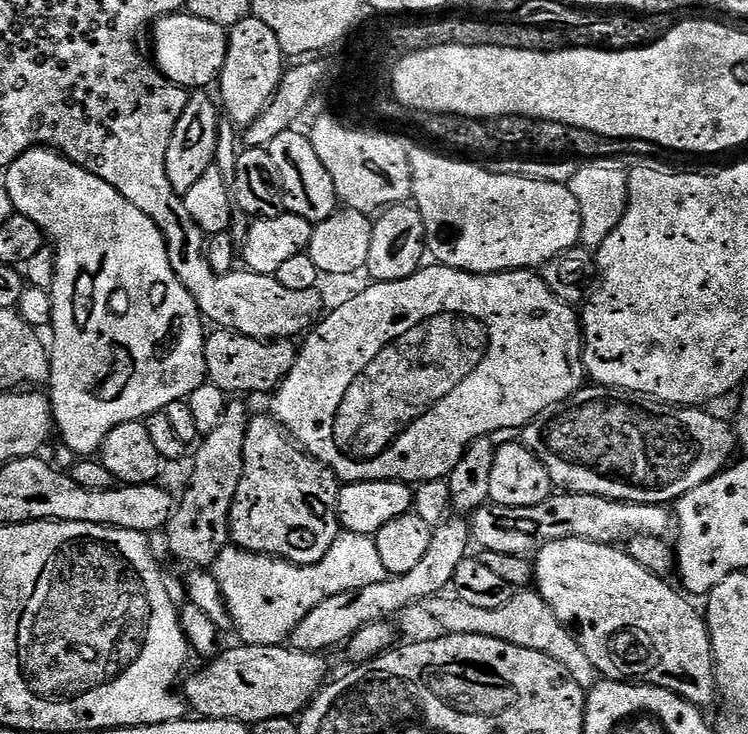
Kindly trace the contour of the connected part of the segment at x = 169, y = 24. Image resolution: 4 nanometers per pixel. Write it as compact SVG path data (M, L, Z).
M191 14L163 16L161 20L155 21L150 32L154 67L179 88L207 89L207 84L215 85L219 81L220 72L226 63L228 31L221 24L206 22L206 18Z

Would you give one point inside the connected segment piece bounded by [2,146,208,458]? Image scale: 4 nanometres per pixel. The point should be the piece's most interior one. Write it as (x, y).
(127, 338)

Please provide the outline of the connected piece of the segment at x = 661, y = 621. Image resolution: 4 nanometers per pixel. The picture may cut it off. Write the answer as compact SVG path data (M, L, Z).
M582 538L551 540L548 544L542 545L534 556L535 591L540 593L540 596L546 602L546 606L550 606L550 610L554 610L558 622L562 622L562 626L566 626L572 633L572 637L576 639L578 646L582 646L586 658L590 658L590 662L596 667L597 673L603 679L622 680L629 684L652 684L655 688L670 690L681 696L683 700L688 700L691 704L697 706L717 703L716 666L712 663L712 647L710 646L705 617L701 613L700 616L696 613L695 606L691 604L693 601L687 595L681 594L679 591L676 593L668 583L669 581L665 577L650 574L650 570L646 570L646 566L634 562L634 558L629 556L623 547L599 544L593 540L583 540Z

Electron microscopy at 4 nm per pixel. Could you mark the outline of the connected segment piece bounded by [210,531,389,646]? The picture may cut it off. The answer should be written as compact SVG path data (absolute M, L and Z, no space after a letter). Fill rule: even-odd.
M341 531L326 558L313 564L292 564L276 556L260 556L229 546L220 551L210 571L232 615L234 632L241 636L243 643L254 646L283 645L291 637L294 626L314 610L318 602L326 602L326 598L334 598L334 594L346 594L346 590L374 586L389 577L375 539L346 531Z

